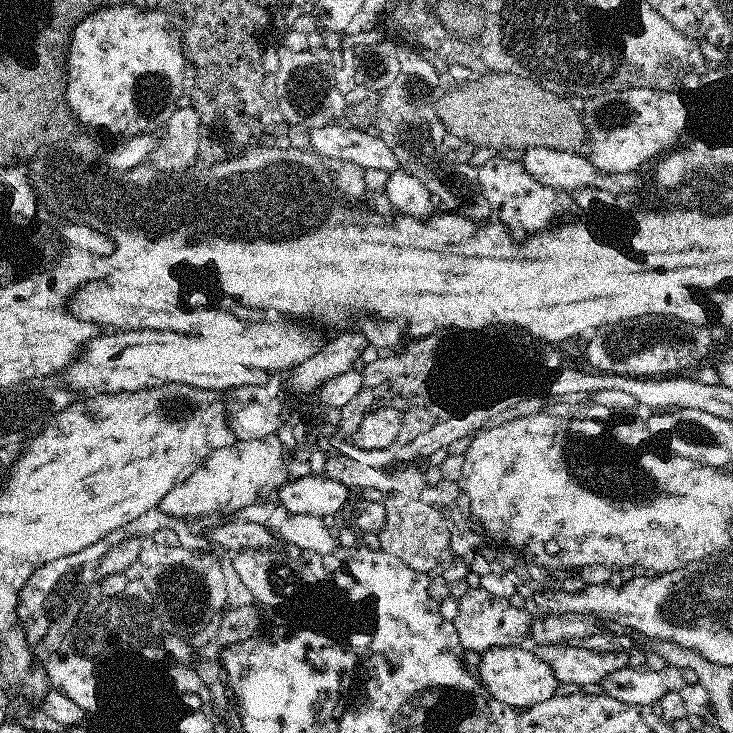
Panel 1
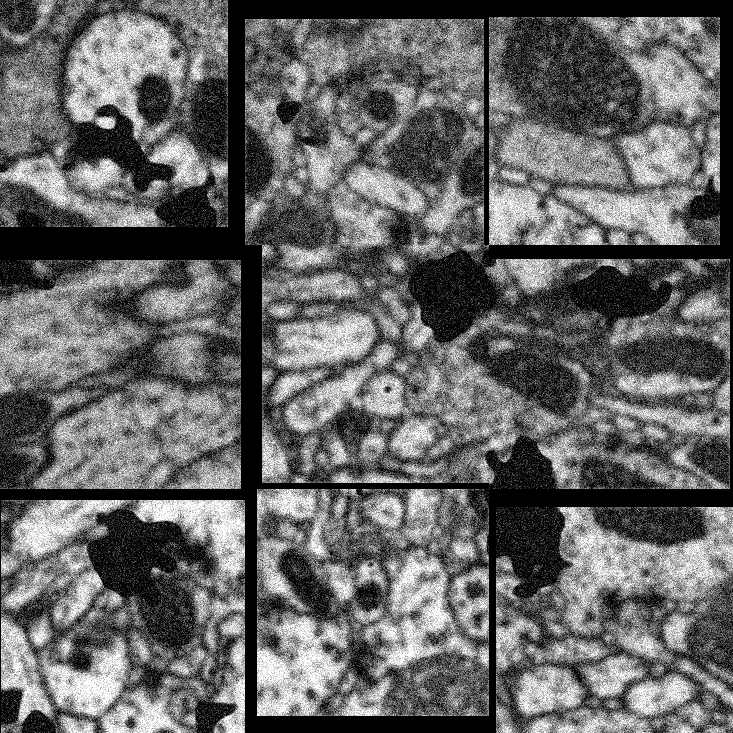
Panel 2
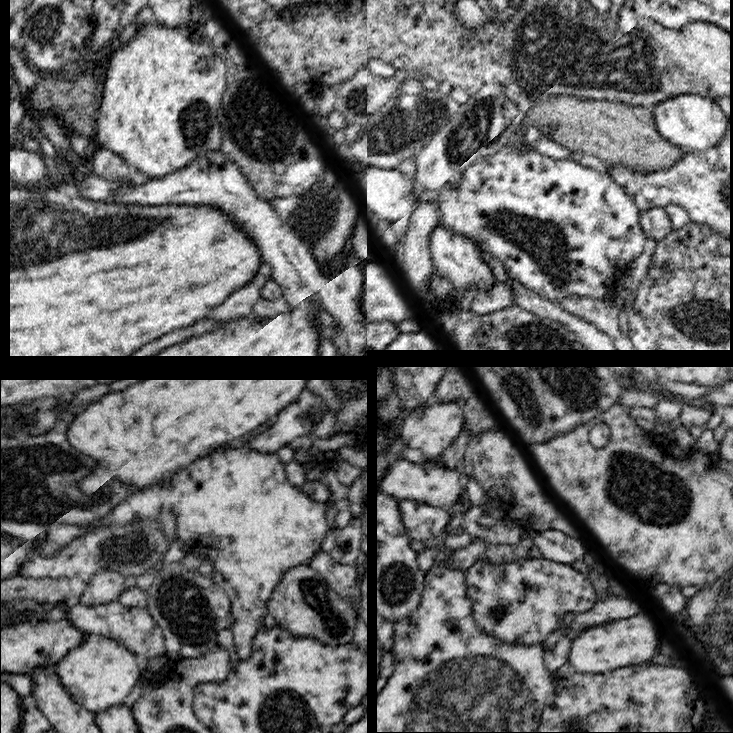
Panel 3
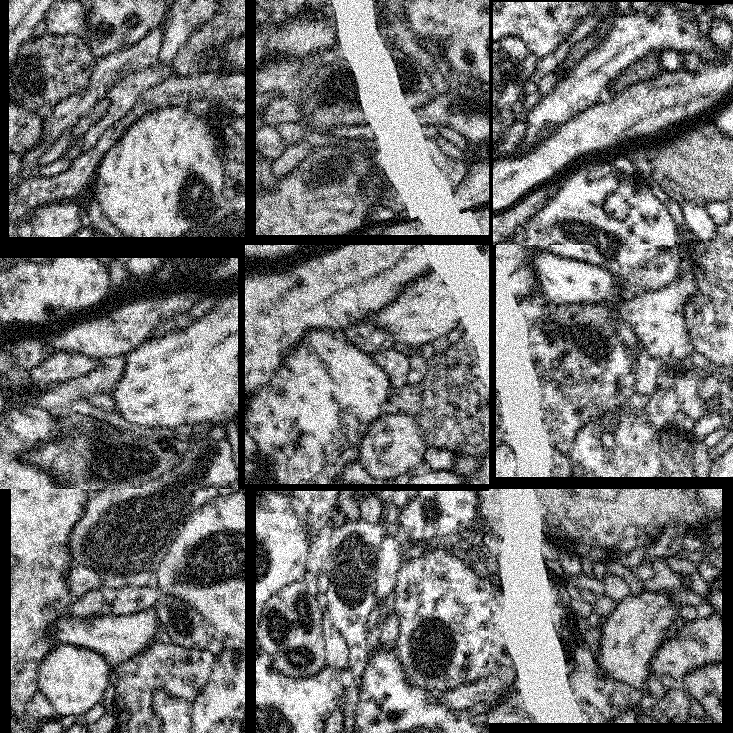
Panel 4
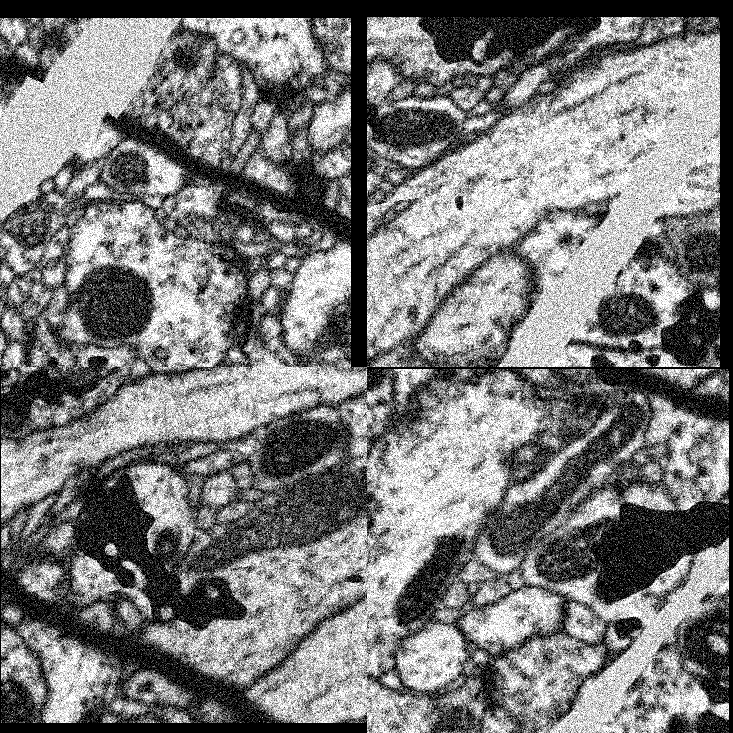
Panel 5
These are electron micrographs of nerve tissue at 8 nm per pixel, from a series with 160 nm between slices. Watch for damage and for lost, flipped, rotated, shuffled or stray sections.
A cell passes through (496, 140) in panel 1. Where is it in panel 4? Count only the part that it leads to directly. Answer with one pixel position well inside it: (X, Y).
(703, 166)

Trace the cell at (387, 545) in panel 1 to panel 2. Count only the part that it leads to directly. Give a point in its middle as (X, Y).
(422, 503)

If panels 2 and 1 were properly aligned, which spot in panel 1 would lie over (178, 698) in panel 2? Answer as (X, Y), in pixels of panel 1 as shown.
(191, 697)

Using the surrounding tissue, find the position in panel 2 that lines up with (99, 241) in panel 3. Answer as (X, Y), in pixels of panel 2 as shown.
(88, 264)

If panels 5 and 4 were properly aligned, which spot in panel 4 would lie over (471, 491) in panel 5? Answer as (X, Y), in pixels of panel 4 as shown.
(92, 489)

